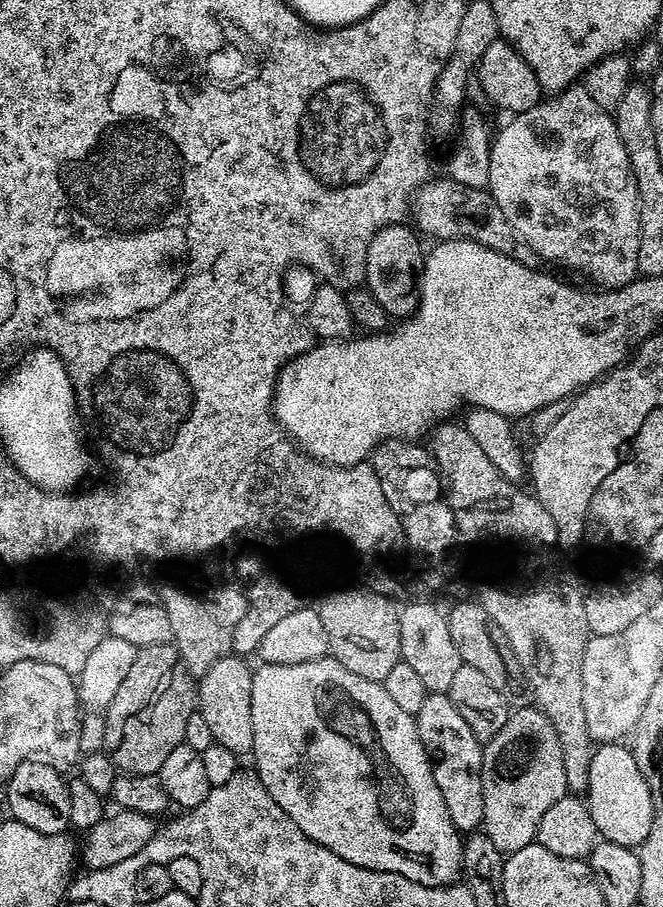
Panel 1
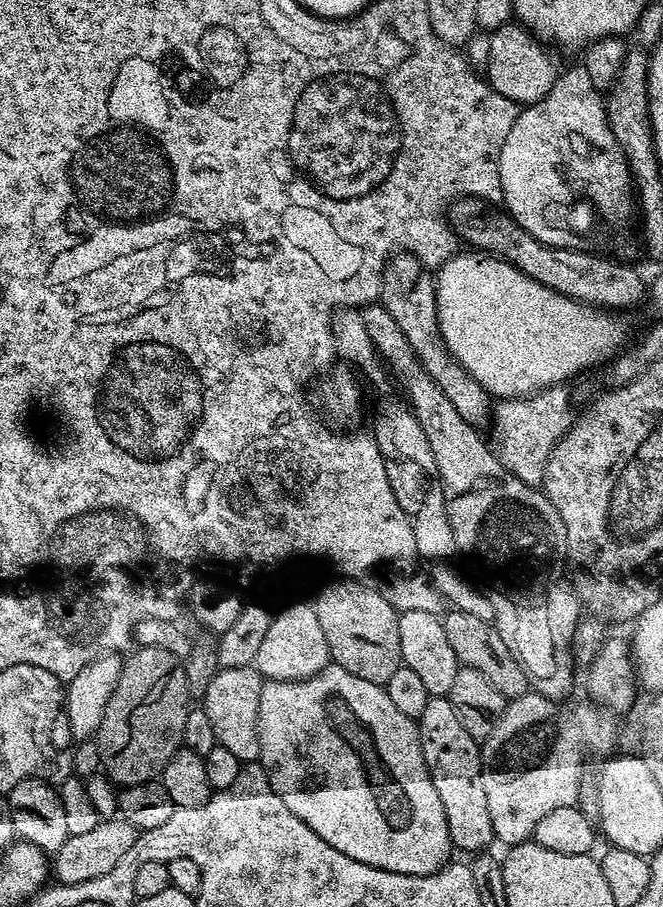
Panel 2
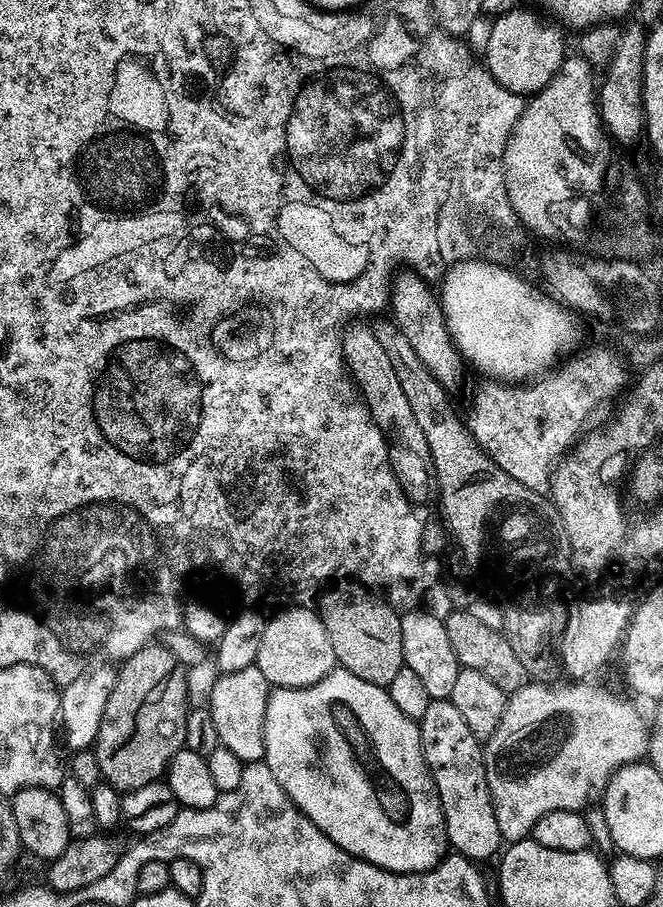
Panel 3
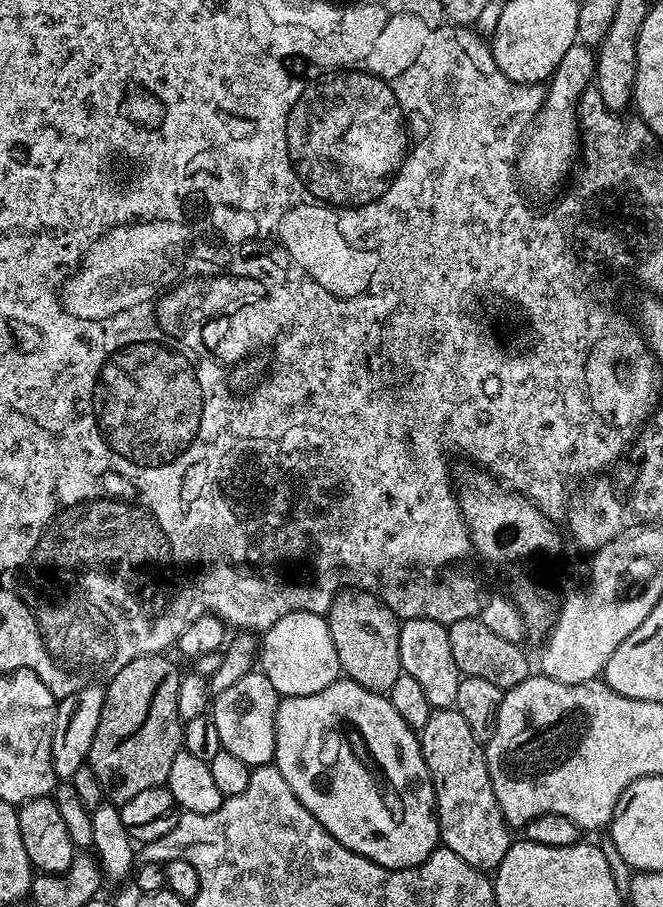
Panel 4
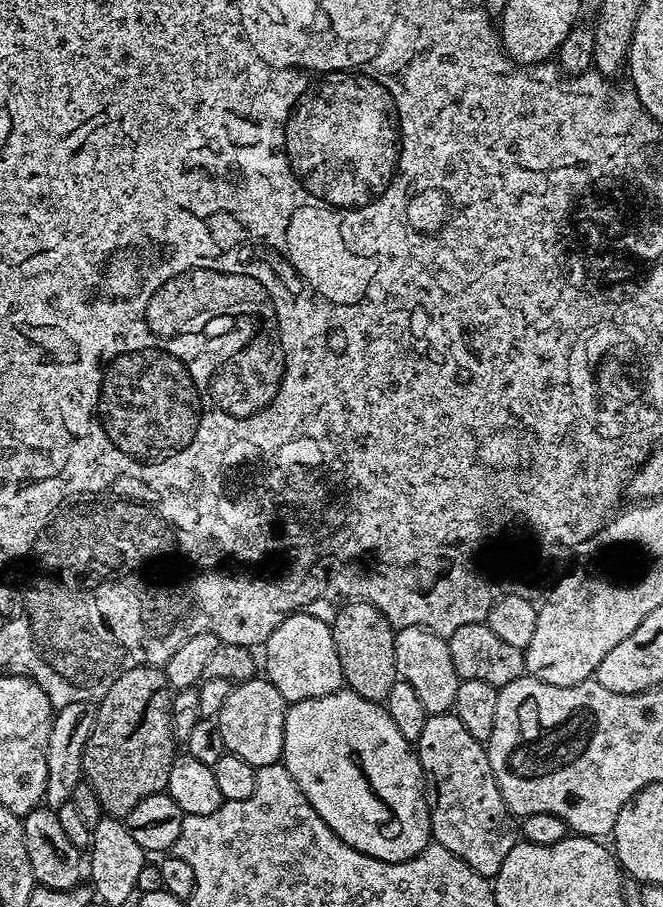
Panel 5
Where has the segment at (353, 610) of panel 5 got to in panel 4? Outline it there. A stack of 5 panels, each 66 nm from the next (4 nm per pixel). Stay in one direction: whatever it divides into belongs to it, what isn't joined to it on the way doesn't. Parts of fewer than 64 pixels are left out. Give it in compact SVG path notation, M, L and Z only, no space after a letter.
M344 590L334 598L334 602L326 609L326 619L330 638L334 638L334 650L338 650L338 662L340 671L347 679L358 682L371 692L387 694L394 686L402 671L400 667L400 655L398 654L398 638L400 637L401 621L395 612L392 612L380 599L371 592L359 590Z

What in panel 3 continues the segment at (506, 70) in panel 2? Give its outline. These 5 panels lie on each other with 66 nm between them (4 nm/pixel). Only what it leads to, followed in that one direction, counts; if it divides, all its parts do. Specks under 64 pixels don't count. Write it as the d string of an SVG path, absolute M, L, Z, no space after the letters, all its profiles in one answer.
M517 6L495 17L492 20L488 45L482 54L483 62L493 78L506 86L506 90L525 98L540 92L548 85L558 66L562 66L566 55L565 29L555 19L544 16Z

